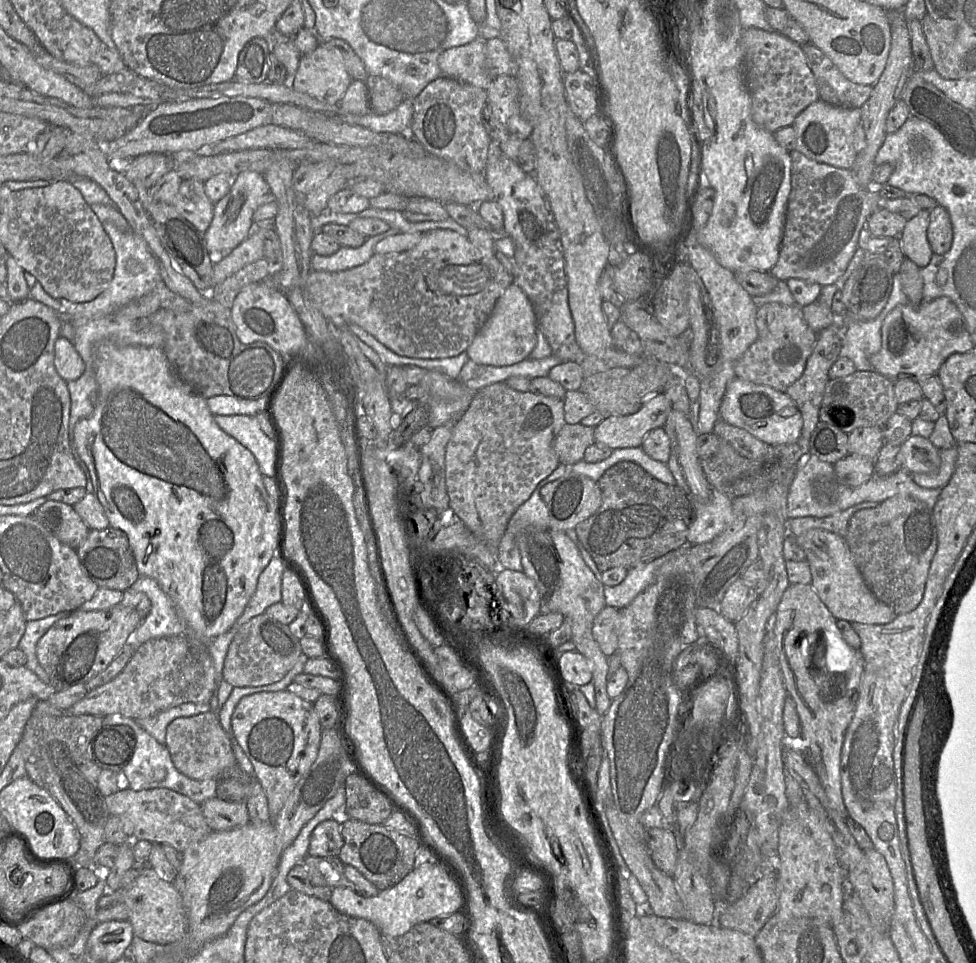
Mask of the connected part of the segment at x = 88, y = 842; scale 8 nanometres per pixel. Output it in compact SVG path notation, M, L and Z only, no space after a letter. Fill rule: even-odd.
M32 713L20 739L28 777L60 804L78 830L79 849L72 858L78 867L92 869L98 848L106 843L104 826L109 818L105 796L98 788L102 769L91 760L89 754L89 744L102 725L103 717L95 715Z

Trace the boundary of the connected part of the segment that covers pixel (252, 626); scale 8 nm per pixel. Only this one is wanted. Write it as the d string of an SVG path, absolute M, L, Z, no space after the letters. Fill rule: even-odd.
M266 613L251 618L239 628L229 645L223 680L233 687L257 687L280 681L302 654L299 640L291 633L288 625L274 620Z

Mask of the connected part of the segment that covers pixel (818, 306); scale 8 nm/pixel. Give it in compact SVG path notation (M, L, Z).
M835 284L822 286L818 298L811 304L801 307L806 323L817 334L836 322L831 307L837 291Z

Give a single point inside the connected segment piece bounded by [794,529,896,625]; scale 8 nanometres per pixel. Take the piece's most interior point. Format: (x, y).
(838, 582)

